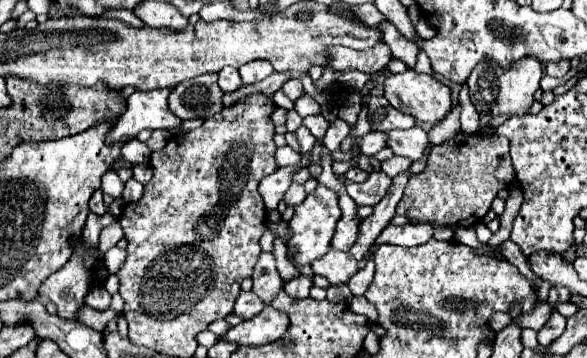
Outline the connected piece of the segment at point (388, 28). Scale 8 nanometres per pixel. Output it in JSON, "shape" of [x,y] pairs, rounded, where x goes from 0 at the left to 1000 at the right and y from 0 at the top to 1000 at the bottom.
{"shape":[[[656,61],[649,67],[652,78],[652,112],[663,123],[666,145],[670,145],[670,162],[683,168],[693,190],[704,190],[707,173],[710,173],[710,151],[714,151],[714,128],[700,112],[693,112],[670,67]]]}

